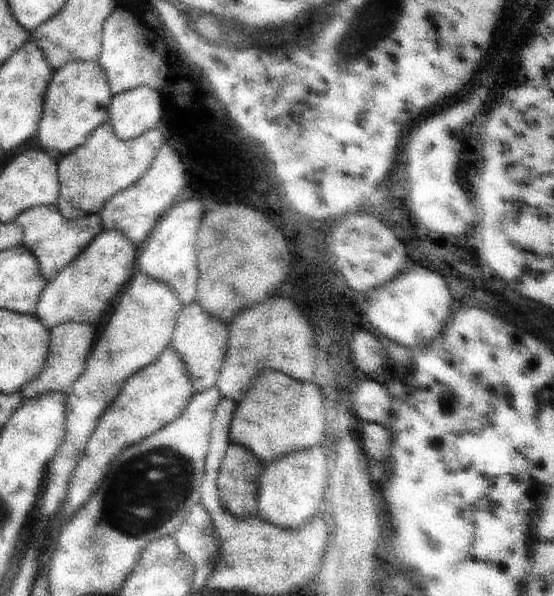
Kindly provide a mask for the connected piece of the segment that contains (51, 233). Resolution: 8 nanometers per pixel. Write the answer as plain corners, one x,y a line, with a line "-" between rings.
53,205
31,207
22,213
16,222
24,228
23,245
37,256
45,278
51,282
65,267
74,262
103,230
99,214
88,214
80,219
66,219
57,206

